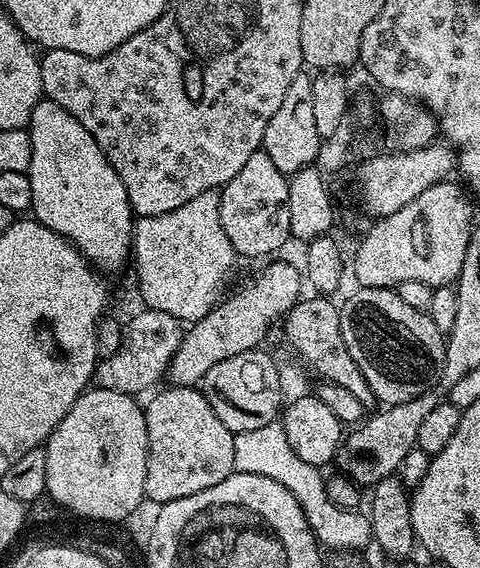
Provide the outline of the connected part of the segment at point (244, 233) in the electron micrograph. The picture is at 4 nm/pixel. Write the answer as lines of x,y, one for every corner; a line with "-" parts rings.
261,149
252,156
248,156
244,168
240,168
240,172
236,172
236,176
232,176
232,180
228,180
228,184
221,187
220,222
224,224
224,233
227,234
228,240
232,240
235,255
242,257
243,254
246,258
262,258
265,254
276,253
285,242
291,241
290,225
288,224
289,187
289,177
282,174
280,168
276,168
276,164
272,164
271,157

